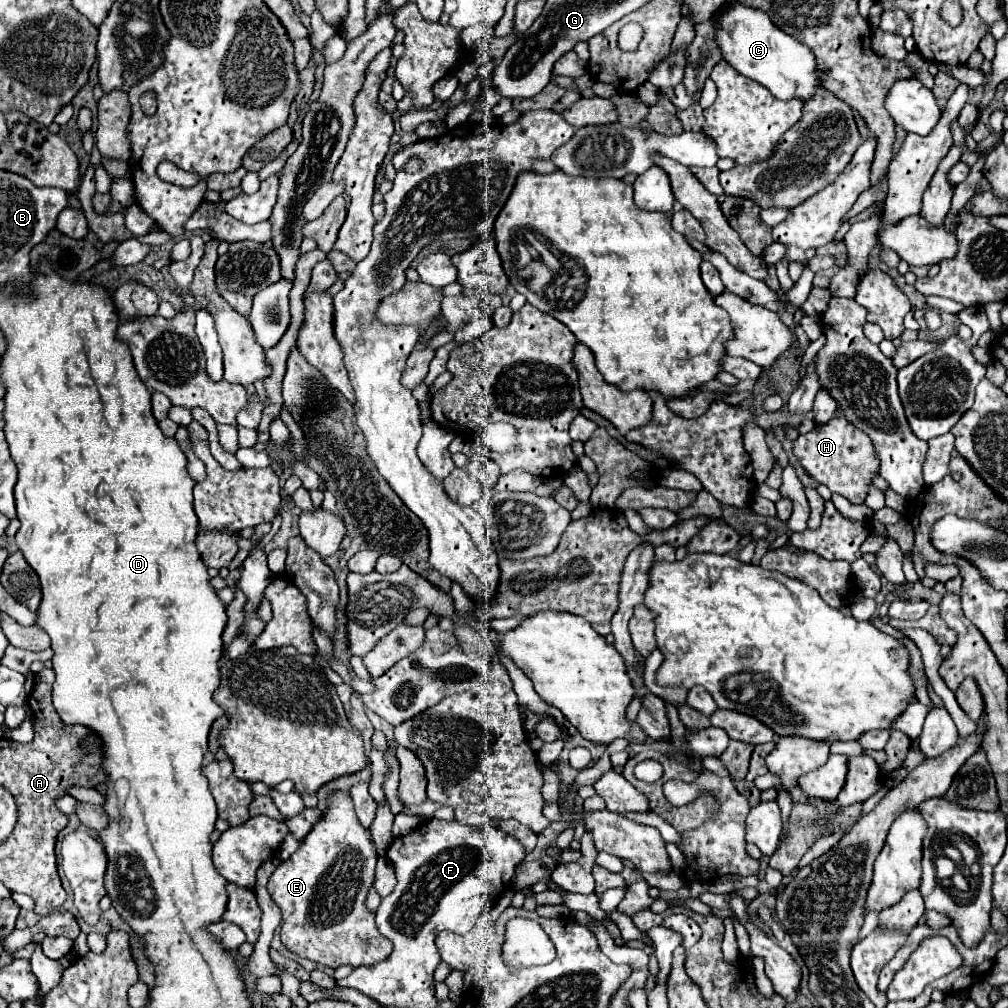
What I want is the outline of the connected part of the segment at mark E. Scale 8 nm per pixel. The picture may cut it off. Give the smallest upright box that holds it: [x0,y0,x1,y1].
[267,791,391,969]

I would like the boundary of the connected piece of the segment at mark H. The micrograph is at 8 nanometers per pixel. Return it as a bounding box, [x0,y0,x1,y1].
[793,417,879,503]

